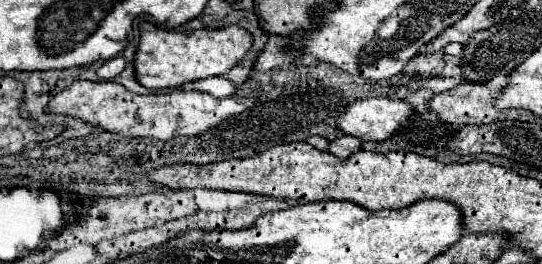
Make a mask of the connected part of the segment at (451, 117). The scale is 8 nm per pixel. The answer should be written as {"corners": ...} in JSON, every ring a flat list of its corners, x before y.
{"corners":[[461,83,455,89,435,95,429,101,429,111,437,113,441,121,451,125,485,125,495,119,503,121,511,111,499,111,493,107,499,89,489,89,479,83]]}

